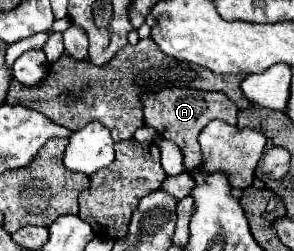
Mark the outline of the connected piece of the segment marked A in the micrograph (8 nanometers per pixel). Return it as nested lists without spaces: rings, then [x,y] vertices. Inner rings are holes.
[[[166,87],[156,93],[140,95],[140,101],[142,101],[146,125],[154,127],[164,139],[178,145],[178,149],[184,155],[186,169],[196,169],[200,165],[202,155],[200,155],[200,145],[196,141],[198,133],[212,119],[220,119],[220,121],[236,125],[236,117],[238,117],[238,107],[224,93],[208,93],[208,91],[196,91],[186,87]]]

